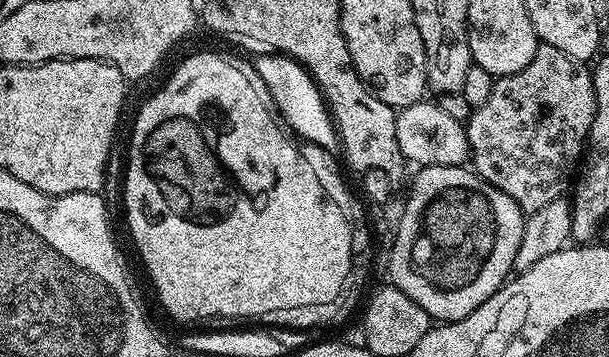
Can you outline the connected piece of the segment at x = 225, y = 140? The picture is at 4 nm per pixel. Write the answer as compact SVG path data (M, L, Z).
M190 55L174 72L170 75L170 80L143 105L138 111L138 116L134 119L134 132L130 135L130 160L126 163L126 223L130 226L130 235L134 238L134 243L138 246L138 255L142 258L142 263L146 266L146 271L150 274L150 279L154 282L154 287L158 290L158 299L162 302L162 307L174 319L208 319L216 320L217 311L226 311L226 315L232 313L252 313L254 311L271 311L270 303L314 303L318 305L318 295L334 291L334 287L344 285L346 271L346 254L350 251L350 235L346 235L346 215L342 215L342 207L351 202L351 194L328 193L324 185L320 183L320 177L316 177L316 165L313 158L302 156L302 151L297 147L295 136L291 134L282 116L278 114L274 105L274 99L268 93L259 93L256 89L250 89L250 83L244 81L244 75L232 69L235 60L222 55Z

